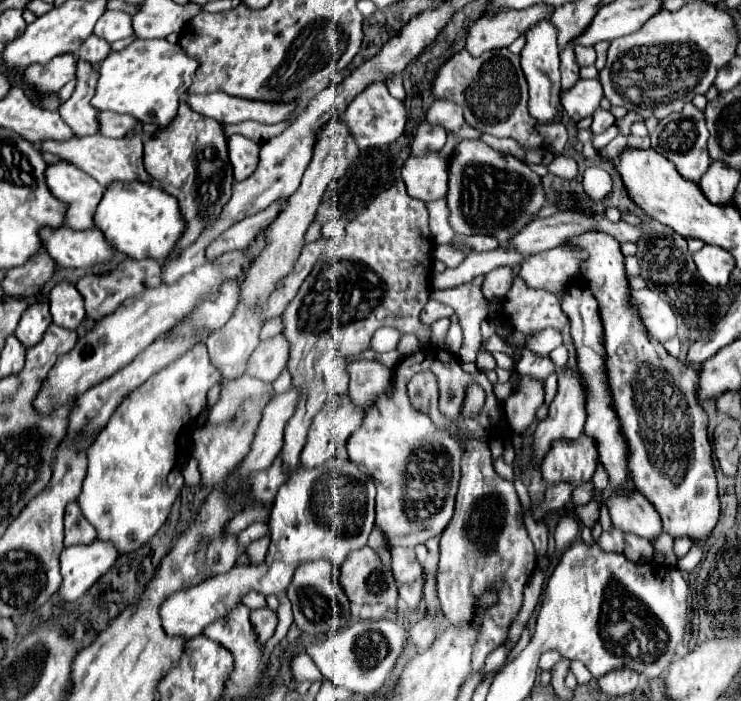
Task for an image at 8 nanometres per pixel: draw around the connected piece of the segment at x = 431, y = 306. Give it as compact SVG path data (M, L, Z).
M429 299L427 305L421 311L421 323L425 327L431 327L435 321L439 321L443 317L451 317L451 315L453 315L453 309L449 305L443 305L443 303L435 301L435 299Z

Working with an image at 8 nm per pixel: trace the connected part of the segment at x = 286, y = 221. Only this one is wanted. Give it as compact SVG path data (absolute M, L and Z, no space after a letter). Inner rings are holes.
M331 119L325 125L325 129L313 149L313 159L311 159L309 167L305 169L299 189L293 193L293 197L287 199L287 207L283 209L281 217L277 217L277 221L273 221L273 225L267 229L265 247L259 253L257 261L251 265L245 281L239 285L241 289L239 289L237 309L233 311L233 315L229 317L225 327L213 331L205 341L213 365L219 369L219 373L225 379L239 379L247 373L245 365L249 365L249 357L259 345L259 333L263 327L259 307L265 305L265 301L269 299L269 293L273 293L273 289L277 289L277 283L281 283L289 273L293 273L295 261L303 249L305 233L307 233L309 225L315 221L317 209L321 207L329 185L347 173L349 165L355 161L357 155L359 155L357 143L353 141L353 137L349 137L349 131L345 129L345 125L337 125L337 119Z

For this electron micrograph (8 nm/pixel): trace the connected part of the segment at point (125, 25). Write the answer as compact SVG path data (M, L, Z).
M105 11L97 21L93 33L97 37L103 37L107 43L115 43L119 39L131 37L133 35L131 15L125 11Z

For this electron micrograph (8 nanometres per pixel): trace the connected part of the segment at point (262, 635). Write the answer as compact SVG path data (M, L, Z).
M263 607L263 609L255 609L255 611L251 611L251 621L253 621L255 633L257 633L257 639L261 641L261 645L265 645L265 643L273 637L275 627L277 627L277 623L279 623L277 613L271 611L269 607Z

